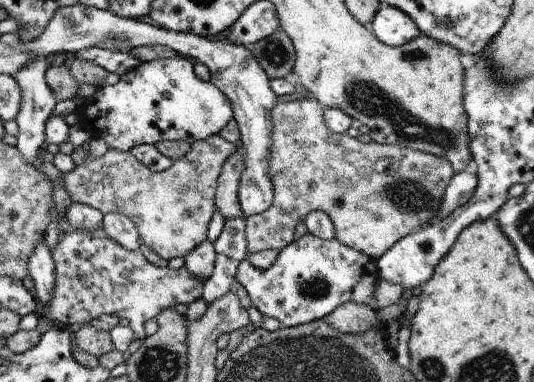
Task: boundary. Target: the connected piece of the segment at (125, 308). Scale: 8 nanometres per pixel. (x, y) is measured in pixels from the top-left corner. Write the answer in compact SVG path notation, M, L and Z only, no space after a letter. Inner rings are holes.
M103 227L90 231L70 228L60 236L52 251L56 263L52 299L45 306L48 318L57 324L68 328L75 323L83 326L105 315L128 319L136 346L148 337L146 321L177 304L190 305L202 299L205 281L194 277L185 266L178 270L156 267L140 251L128 250L114 241Z

